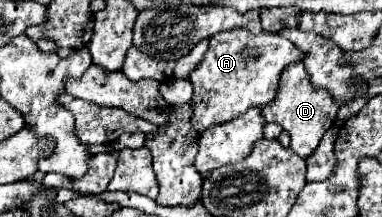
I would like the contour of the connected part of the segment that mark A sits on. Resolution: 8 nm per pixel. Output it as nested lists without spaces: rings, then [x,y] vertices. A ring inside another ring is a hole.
[[[233,29],[221,35],[213,35],[205,57],[189,75],[189,81],[195,91],[191,99],[193,127],[201,133],[209,125],[235,119],[253,105],[269,105],[277,95],[281,71],[289,63],[297,63],[303,57],[303,51],[299,51],[289,39],[281,37],[275,31],[261,31],[259,35],[253,35],[245,29]]]

